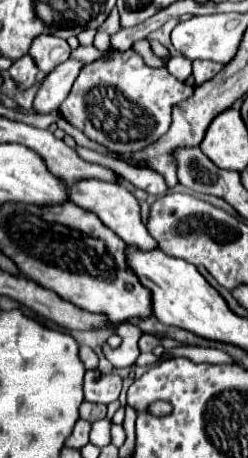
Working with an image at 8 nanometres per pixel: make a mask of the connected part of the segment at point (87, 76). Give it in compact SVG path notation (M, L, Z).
M134 50L128 54L112 54L104 62L84 66L76 78L68 98L60 106L60 114L90 140L106 146L110 152L136 152L168 132L172 108L194 94L194 86L176 80L166 68L150 68Z

